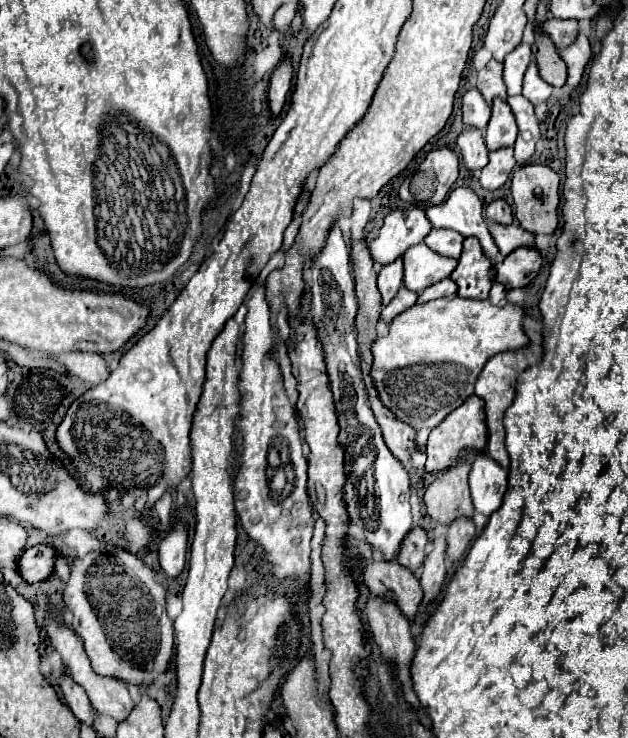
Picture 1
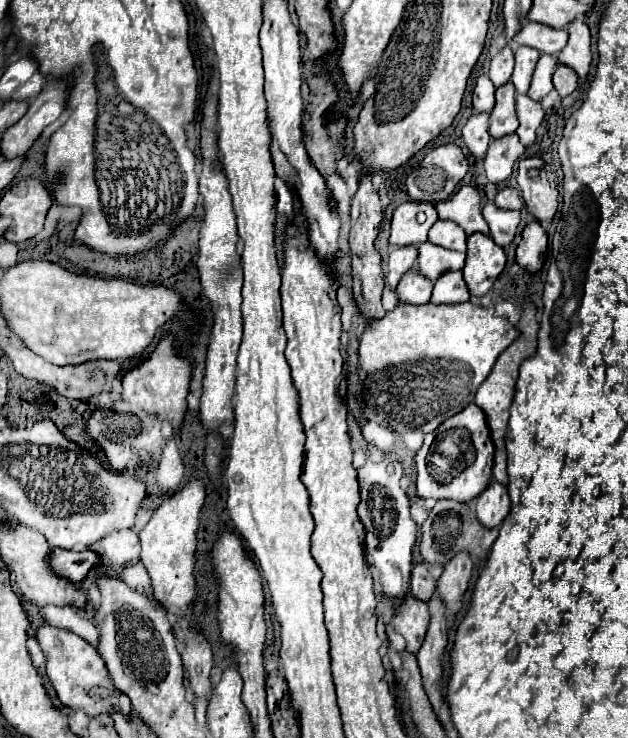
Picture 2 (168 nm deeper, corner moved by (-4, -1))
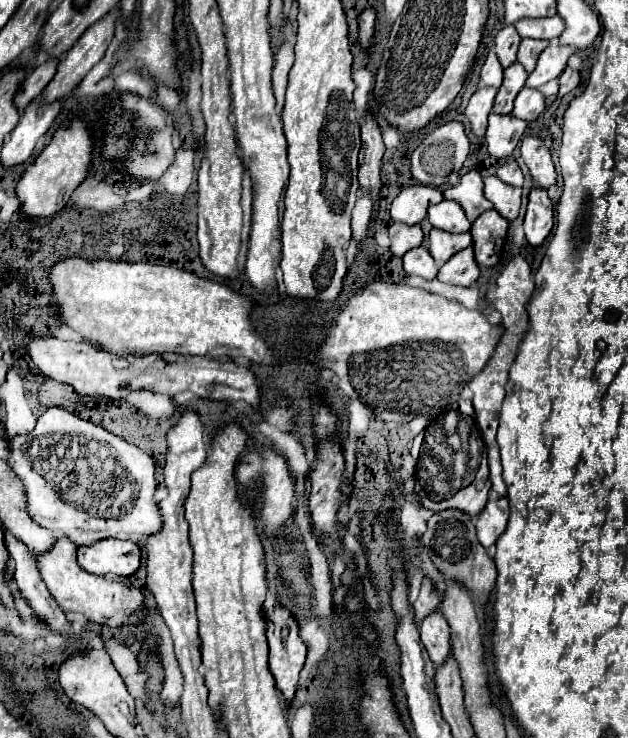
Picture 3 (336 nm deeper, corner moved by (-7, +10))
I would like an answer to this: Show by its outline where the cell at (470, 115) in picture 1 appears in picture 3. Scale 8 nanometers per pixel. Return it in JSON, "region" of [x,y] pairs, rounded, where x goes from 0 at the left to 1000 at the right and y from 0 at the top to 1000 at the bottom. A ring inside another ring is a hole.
{"region":[[[782,69],[769,85],[769,93],[766,93],[766,115],[769,118],[788,118],[795,121],[798,118],[798,107],[801,107],[801,91],[795,88],[795,80],[791,75]]]}

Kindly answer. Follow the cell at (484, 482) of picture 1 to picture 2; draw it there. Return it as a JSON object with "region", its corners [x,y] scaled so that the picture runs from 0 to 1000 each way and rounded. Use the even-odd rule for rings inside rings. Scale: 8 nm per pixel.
{"region":[[[783,650],[774,667],[768,667],[768,672],[758,678],[758,702],[771,715],[793,715],[809,699],[809,688],[812,675],[806,659]]]}

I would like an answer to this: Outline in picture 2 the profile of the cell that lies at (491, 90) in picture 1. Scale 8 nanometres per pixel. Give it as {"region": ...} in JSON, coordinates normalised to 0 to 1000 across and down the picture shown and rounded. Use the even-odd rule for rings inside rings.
{"region":[[[803,62],[780,84],[780,108],[783,114],[793,119],[799,114],[806,114],[815,103],[815,92],[818,92],[818,68],[812,62]]]}

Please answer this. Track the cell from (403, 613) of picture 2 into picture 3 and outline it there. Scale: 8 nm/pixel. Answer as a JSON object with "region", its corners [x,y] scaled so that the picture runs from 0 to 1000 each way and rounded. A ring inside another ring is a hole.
{"region":[[[699,825],[683,831],[683,836],[677,836],[677,841],[667,844],[667,858],[670,871],[677,874],[683,890],[693,898],[705,898],[718,879],[718,869],[715,869],[715,847]]]}

